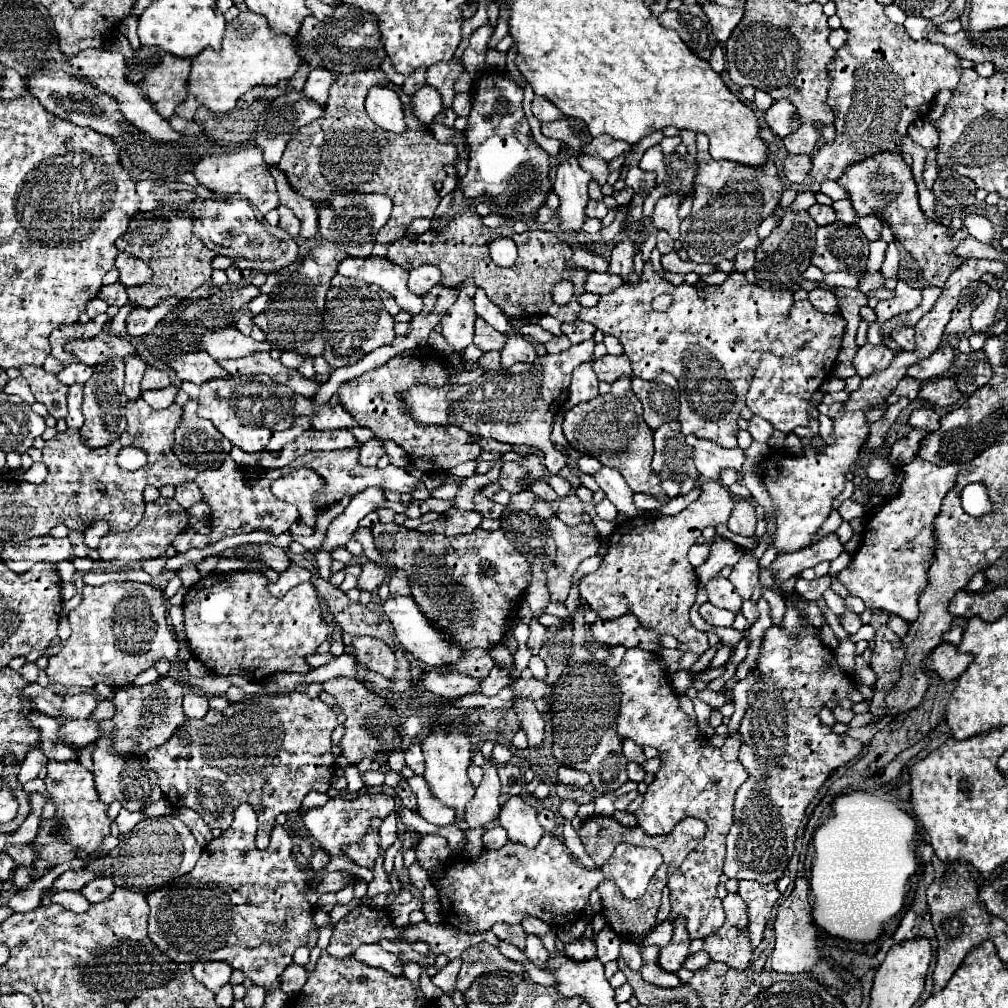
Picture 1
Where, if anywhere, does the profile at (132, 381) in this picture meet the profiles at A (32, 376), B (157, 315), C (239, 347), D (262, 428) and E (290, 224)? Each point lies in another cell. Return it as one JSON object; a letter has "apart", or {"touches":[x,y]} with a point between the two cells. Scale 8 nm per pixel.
{"A":"apart","B":"apart","C":"apart","D":"apart","E":"apart"}

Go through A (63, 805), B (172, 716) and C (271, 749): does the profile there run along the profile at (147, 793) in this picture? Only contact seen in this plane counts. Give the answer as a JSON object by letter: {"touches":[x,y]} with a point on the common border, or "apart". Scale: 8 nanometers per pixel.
{"A":{"touches":[96,789]},"B":{"touches":[121,754]},"C":{"touches":[156,776]}}

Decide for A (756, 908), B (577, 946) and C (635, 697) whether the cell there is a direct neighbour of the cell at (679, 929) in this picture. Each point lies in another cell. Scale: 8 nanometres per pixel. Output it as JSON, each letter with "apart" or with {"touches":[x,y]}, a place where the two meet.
{"A":"apart","B":"apart","C":{"touches":[685,925]}}

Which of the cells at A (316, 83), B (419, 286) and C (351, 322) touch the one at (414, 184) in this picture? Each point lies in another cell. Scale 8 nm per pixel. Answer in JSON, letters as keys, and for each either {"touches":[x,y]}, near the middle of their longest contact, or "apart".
{"A":{"touches":[328,89]},"B":"apart","C":"apart"}

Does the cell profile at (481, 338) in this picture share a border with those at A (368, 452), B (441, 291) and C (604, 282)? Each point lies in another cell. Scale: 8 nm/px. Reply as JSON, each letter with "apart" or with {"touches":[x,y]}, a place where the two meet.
{"A":"apart","B":"apart","C":"apart"}

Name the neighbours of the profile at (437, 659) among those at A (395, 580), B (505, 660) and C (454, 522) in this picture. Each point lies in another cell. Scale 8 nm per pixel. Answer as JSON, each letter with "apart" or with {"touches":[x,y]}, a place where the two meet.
{"A":{"touches":[399,596]},"B":"apart","C":"apart"}

